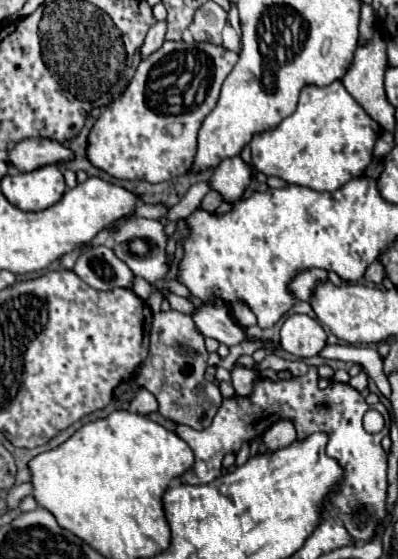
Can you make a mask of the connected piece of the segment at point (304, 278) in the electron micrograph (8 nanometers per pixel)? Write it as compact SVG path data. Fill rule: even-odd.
M303 269L291 279L287 289L295 301L307 301L307 297L311 297L311 285L315 285L315 281L323 281L323 277L327 277L327 271L323 269Z

